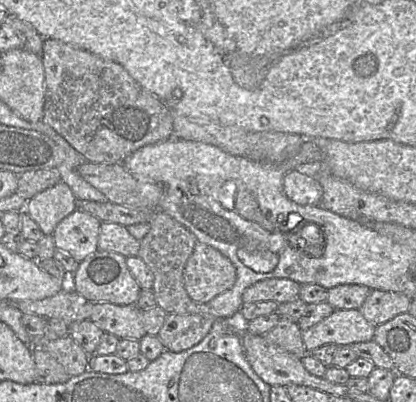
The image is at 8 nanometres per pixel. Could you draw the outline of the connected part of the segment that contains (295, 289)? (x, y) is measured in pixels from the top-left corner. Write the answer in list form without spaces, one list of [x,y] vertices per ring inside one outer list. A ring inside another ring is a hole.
[[[271,278],[259,281],[248,287],[242,295],[243,304],[261,301],[274,301],[278,304],[299,297],[301,285],[286,278]]]

